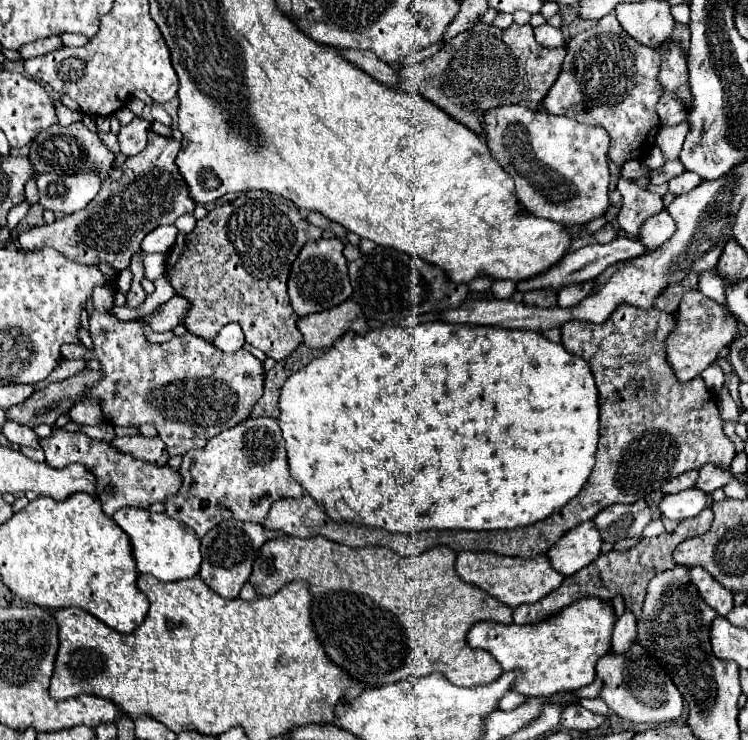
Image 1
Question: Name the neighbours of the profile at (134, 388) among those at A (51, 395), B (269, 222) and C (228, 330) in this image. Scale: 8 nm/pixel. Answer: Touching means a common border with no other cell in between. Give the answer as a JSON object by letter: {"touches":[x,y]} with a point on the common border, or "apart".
{"A":{"touches":[93,383]},"B":{"touches":[199,337]},"C":{"touches":[221,349]}}

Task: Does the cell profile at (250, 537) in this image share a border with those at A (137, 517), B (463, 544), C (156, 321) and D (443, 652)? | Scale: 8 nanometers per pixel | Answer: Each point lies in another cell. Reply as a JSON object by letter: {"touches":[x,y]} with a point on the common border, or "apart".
{"A":{"touches":[201,556]},"B":{"touches":[274,529]},"C":"apart","D":{"touches":[259,551]}}

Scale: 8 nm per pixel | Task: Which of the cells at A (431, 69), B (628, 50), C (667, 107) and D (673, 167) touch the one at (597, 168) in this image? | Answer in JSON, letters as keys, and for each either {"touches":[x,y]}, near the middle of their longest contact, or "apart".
{"A":{"touches":[505,104]},"B":{"touches":[583,123]},"C":"apart","D":"apart"}

